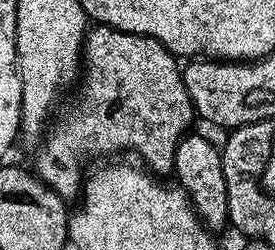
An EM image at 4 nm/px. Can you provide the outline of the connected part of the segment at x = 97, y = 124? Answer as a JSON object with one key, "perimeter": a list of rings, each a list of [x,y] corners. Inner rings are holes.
{"perimeter":[[[94,24],[86,31],[86,38],[82,42],[82,60],[80,63],[80,81],[77,83],[76,91],[78,90],[78,99],[74,102],[74,110],[66,110],[62,114],[62,118],[55,117],[53,121],[47,125],[40,141],[37,143],[36,149],[38,151],[34,154],[34,166],[32,165],[33,173],[38,175],[40,181],[45,186],[54,191],[59,198],[63,200],[77,199],[80,191],[84,186],[84,173],[82,169],[85,168],[86,162],[90,162],[93,158],[102,158],[105,154],[114,154],[110,156],[118,156],[121,150],[131,150],[134,154],[139,154],[143,158],[145,169],[153,172],[158,176],[169,175],[174,168],[174,157],[176,156],[176,148],[180,144],[180,140],[185,138],[190,126],[196,122],[196,115],[194,112],[194,105],[188,96],[188,92],[184,88],[184,80],[182,79],[182,71],[180,69],[179,59],[175,58],[170,53],[168,48],[164,48],[164,44],[160,44],[155,38],[149,38],[143,34],[129,34],[128,32],[120,32],[111,26],[104,26],[101,24]]]}

